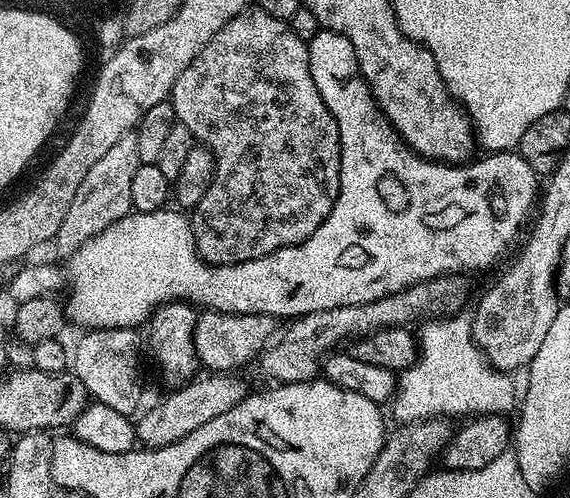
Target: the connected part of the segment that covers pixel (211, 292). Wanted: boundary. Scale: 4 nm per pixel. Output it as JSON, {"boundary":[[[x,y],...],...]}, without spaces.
{"boundary":[[[319,29],[316,37],[312,37],[307,42],[306,48],[308,49],[308,65],[312,73],[312,81],[316,81],[316,89],[320,89],[320,97],[324,101],[324,105],[328,105],[328,113],[332,113],[332,117],[336,121],[338,132],[340,133],[340,149],[342,150],[340,153],[340,189],[338,190],[336,201],[332,205],[332,213],[328,213],[328,217],[324,217],[320,229],[316,229],[316,233],[312,233],[312,237],[308,237],[302,243],[285,247],[279,251],[273,251],[264,257],[256,257],[252,261],[244,261],[243,263],[214,267],[211,263],[206,263],[198,256],[194,230],[191,229],[187,216],[181,210],[134,211],[125,215],[120,221],[108,225],[108,229],[104,229],[104,233],[92,237],[87,243],[80,245],[80,249],[76,249],[73,255],[69,256],[70,296],[64,299],[64,310],[71,324],[79,323],[82,329],[137,328],[139,326],[138,323],[145,324],[149,320],[150,316],[154,314],[155,307],[179,301],[185,301],[198,309],[222,311],[225,315],[228,313],[236,313],[237,315],[272,315],[275,320],[289,321],[297,319],[299,315],[307,315],[313,311],[336,309],[344,305],[371,303],[380,297],[403,291],[405,287],[411,287],[417,283],[427,283],[429,279],[436,279],[439,275],[482,271],[485,267],[490,267],[493,263],[500,262],[510,250],[512,250],[511,252],[515,250],[514,242],[517,241],[518,234],[521,233],[522,226],[526,223],[526,218],[528,218],[527,223],[531,218],[530,210],[533,207],[535,210],[536,200],[540,195],[540,176],[538,172],[532,169],[532,165],[528,165],[528,161],[524,161],[524,157],[518,154],[517,150],[511,149],[486,153],[483,154],[483,159],[475,158],[473,161],[467,161],[461,165],[439,163],[432,159],[425,159],[423,155],[417,155],[398,136],[398,131],[390,124],[386,114],[379,109],[378,102],[372,97],[370,86],[366,83],[366,78],[360,73],[360,65],[356,61],[356,51],[352,49],[352,41],[348,41],[348,37],[344,37],[335,31]]]}

